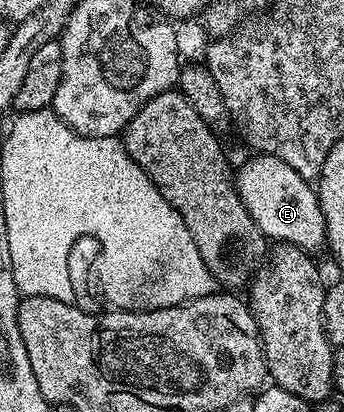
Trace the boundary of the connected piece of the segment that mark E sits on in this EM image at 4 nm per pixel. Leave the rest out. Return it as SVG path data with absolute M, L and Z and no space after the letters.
M274 155L252 156L241 168L236 168L237 192L251 217L254 228L262 231L269 239L277 239L278 244L300 247L306 253L313 253L316 247L324 248L325 222L321 219L321 206L317 192L310 180L304 179L291 165L279 161Z

